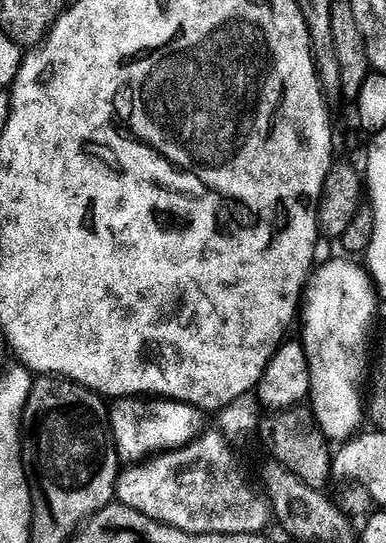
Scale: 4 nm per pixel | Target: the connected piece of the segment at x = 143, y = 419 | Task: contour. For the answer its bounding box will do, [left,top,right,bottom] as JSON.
[109,398,205,462]

